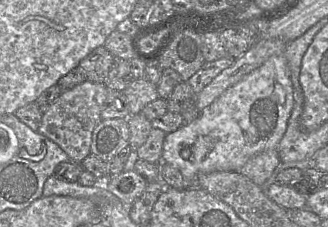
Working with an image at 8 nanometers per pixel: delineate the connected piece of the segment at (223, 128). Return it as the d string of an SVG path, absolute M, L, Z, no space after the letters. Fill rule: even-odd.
M274 54L226 89L195 120L166 134L162 162L180 170L186 188L195 186L198 175L203 173L239 172L254 155L277 148L293 106L293 86L286 58L283 54Z

